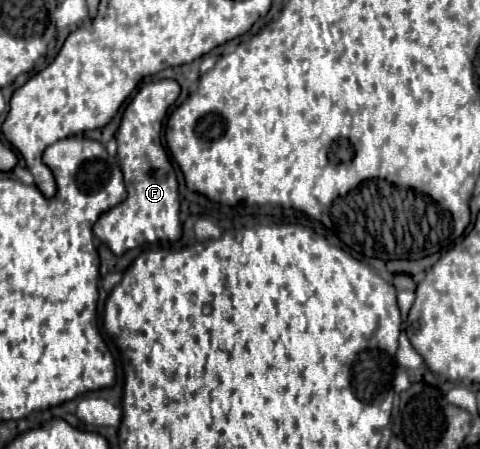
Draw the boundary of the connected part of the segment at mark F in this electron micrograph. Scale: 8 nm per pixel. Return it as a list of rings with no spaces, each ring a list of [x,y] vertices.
[[[173,79],[145,83],[127,105],[121,127],[117,131],[117,155],[121,161],[121,171],[125,177],[127,199],[103,213],[93,227],[93,233],[115,253],[123,255],[129,249],[157,243],[157,241],[177,241],[181,237],[179,221],[179,193],[177,177],[173,165],[161,145],[161,125],[167,109],[179,97],[181,87]]]

